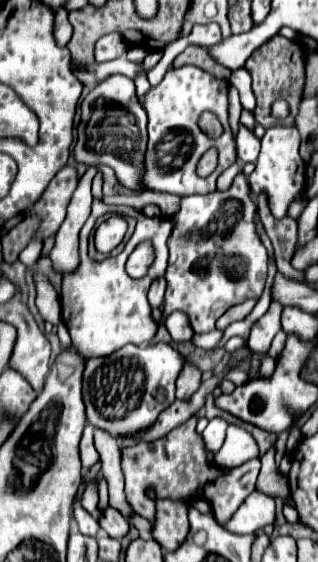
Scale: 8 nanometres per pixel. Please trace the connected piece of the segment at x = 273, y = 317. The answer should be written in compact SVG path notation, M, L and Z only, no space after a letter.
M272 303L268 313L262 319L258 319L258 323L252 327L252 333L248 339L250 351L266 353L270 349L274 335L280 331L280 313L282 313L282 305Z

